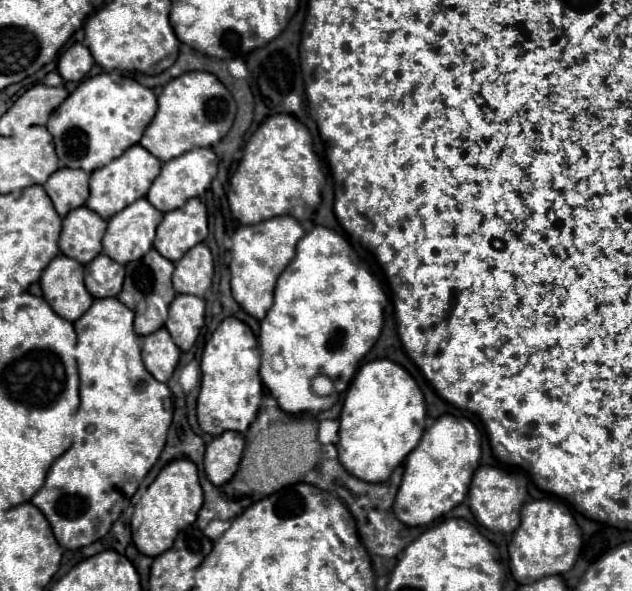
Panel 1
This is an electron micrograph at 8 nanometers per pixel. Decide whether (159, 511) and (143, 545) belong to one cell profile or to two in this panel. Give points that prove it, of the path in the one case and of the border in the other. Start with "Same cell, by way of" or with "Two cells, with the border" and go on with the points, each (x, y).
Same cell, by way of (143, 526)

